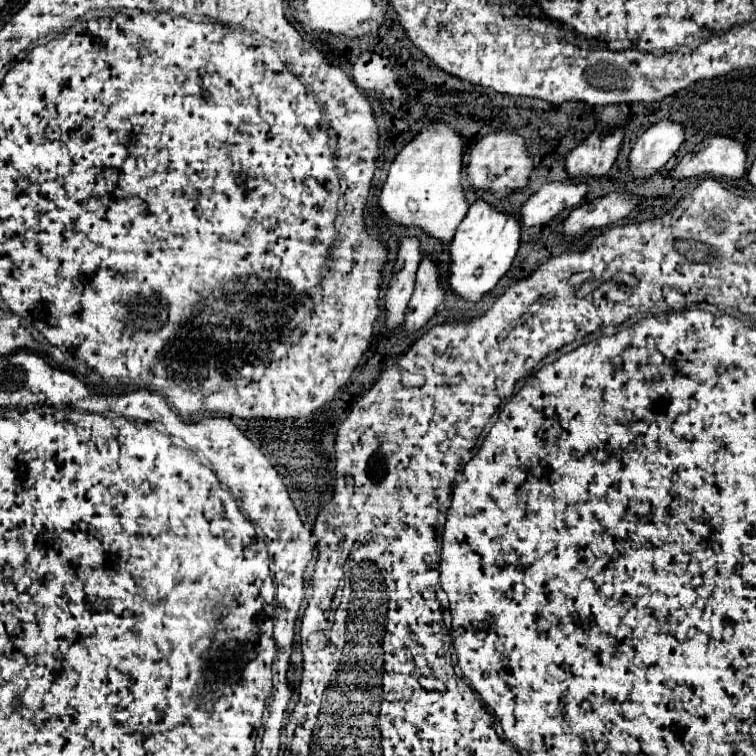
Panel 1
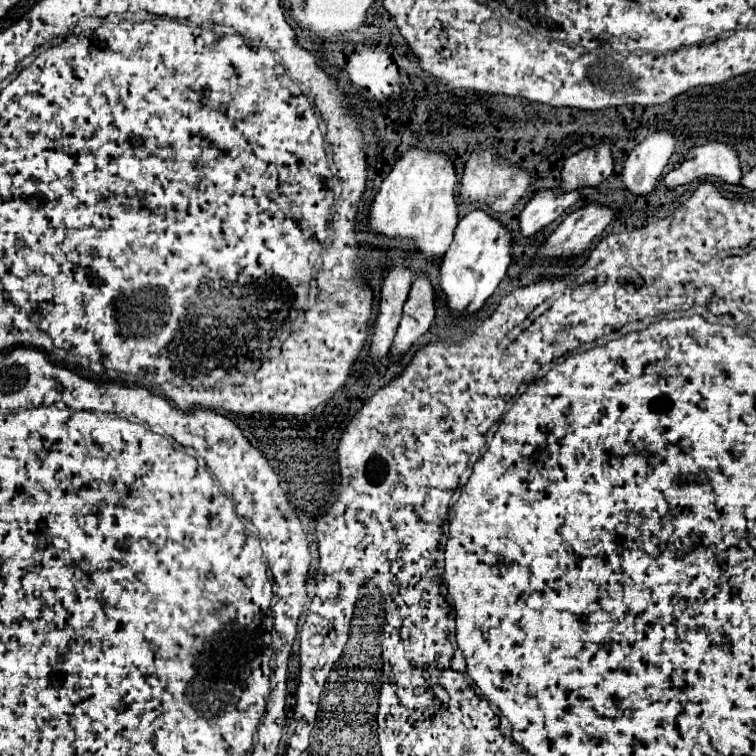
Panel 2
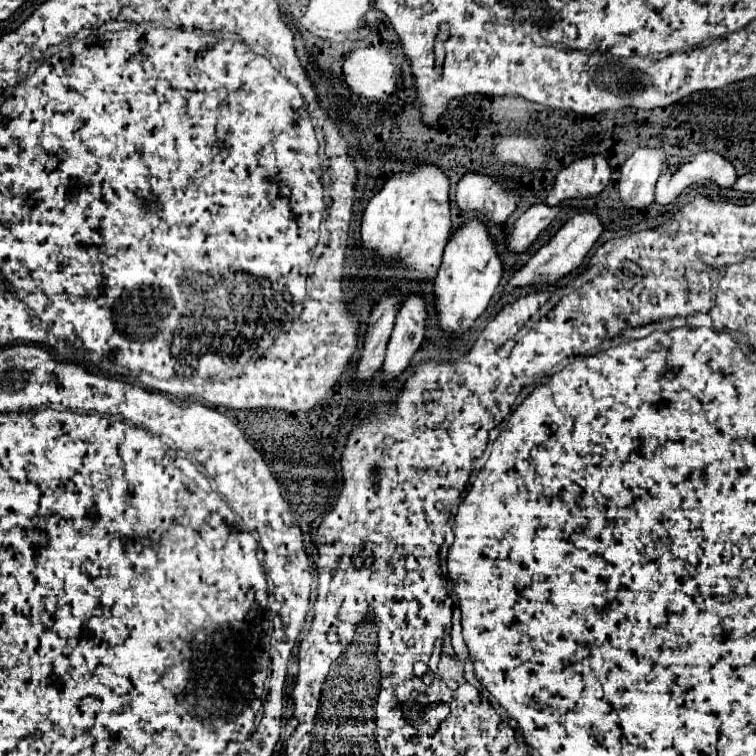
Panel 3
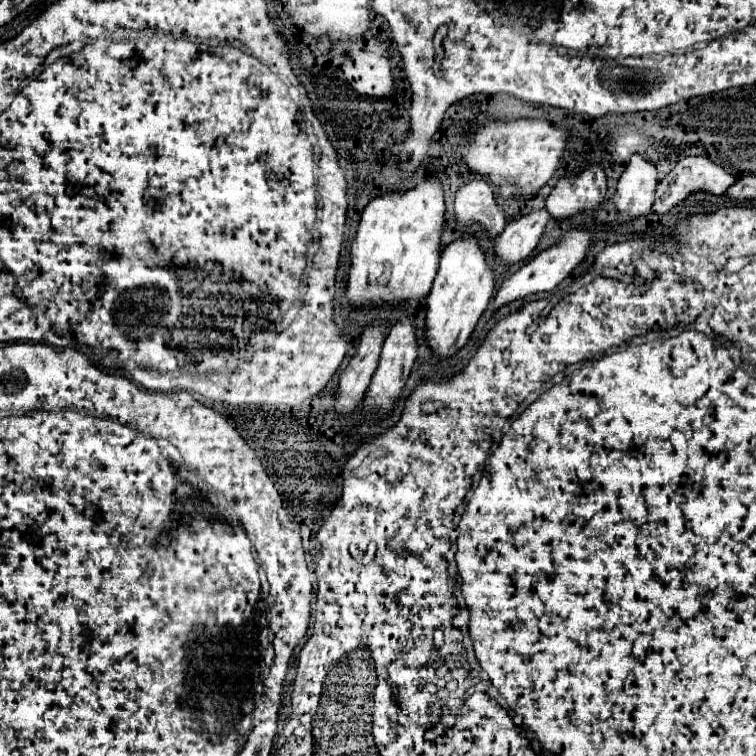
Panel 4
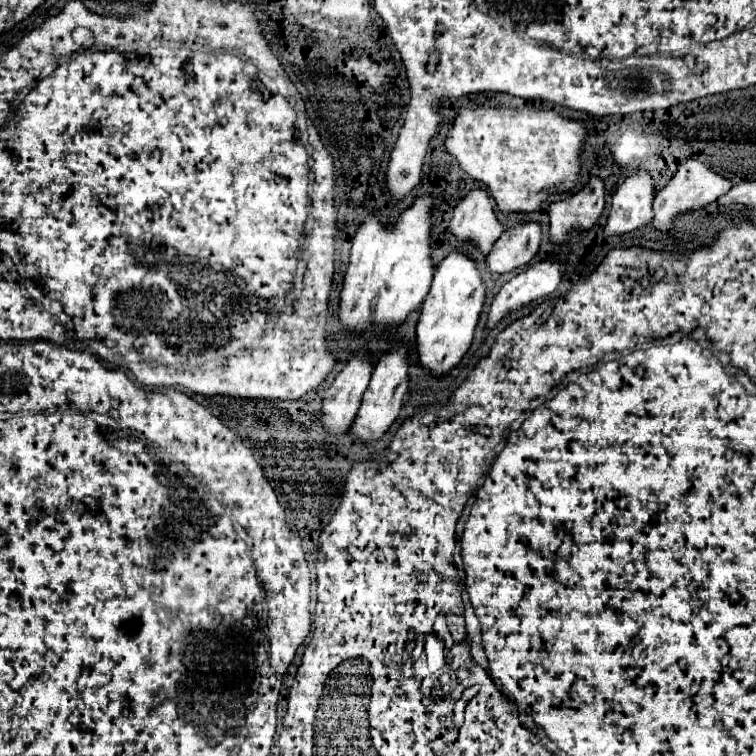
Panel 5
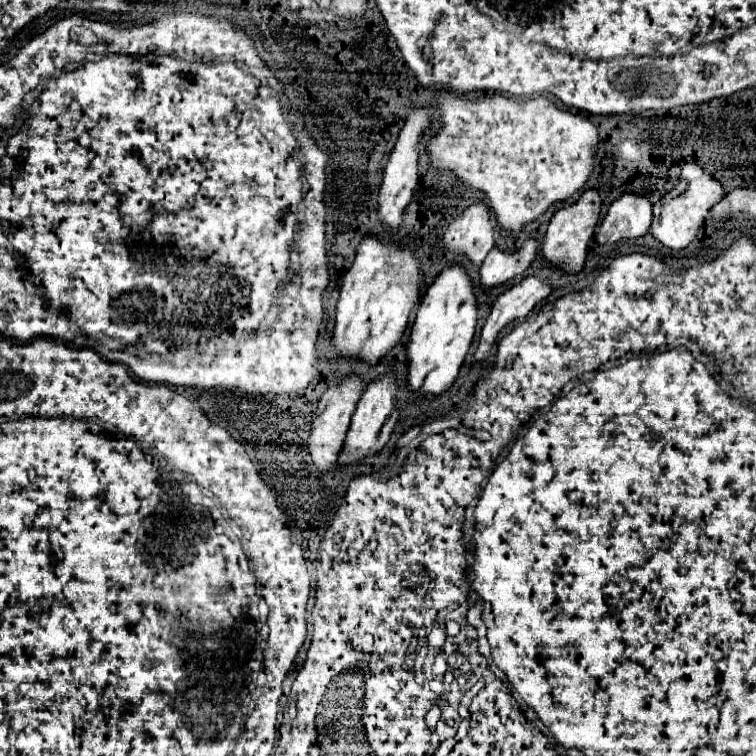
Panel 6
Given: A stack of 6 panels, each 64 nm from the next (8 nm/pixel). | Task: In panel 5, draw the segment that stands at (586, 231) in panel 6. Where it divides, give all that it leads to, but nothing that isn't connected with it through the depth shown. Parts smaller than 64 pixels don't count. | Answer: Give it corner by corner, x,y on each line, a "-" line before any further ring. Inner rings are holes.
590,176
588,184
564,200
556,200
548,208
550,240
562,244
568,240
570,228
588,230
604,210
604,182
600,176

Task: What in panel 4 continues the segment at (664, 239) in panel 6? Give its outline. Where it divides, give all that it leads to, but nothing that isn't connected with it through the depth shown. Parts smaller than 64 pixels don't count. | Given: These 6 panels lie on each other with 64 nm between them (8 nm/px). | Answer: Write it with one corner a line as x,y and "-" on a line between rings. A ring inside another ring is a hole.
706,156
682,158
670,174
666,174
656,188
654,210
664,214
672,206
680,204
690,192
710,192
724,194
736,178
724,170
724,166
712,162

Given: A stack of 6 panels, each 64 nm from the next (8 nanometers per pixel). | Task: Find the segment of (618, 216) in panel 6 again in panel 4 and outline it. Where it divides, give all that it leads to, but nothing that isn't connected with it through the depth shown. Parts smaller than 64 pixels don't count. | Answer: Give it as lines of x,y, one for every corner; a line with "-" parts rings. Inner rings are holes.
634,154
618,180
614,196
622,220
632,220
652,210
656,182
658,168
644,154

